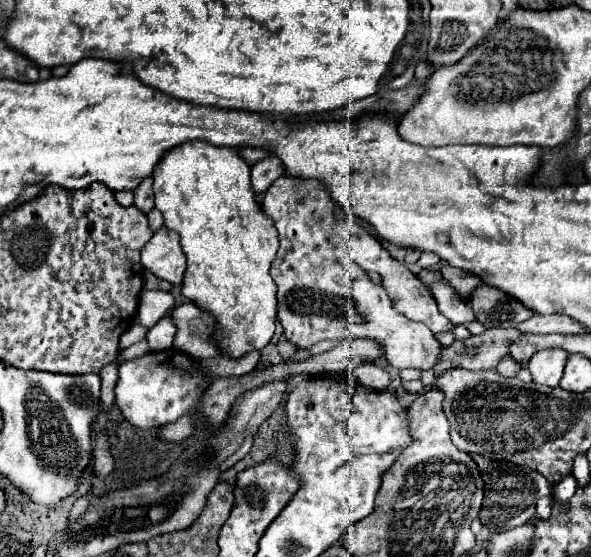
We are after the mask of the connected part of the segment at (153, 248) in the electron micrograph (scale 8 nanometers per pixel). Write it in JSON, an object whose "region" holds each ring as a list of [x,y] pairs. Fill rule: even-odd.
{"region":[[[160,227],[142,249],[142,265],[156,277],[180,285],[186,271],[186,255],[176,231]]]}

